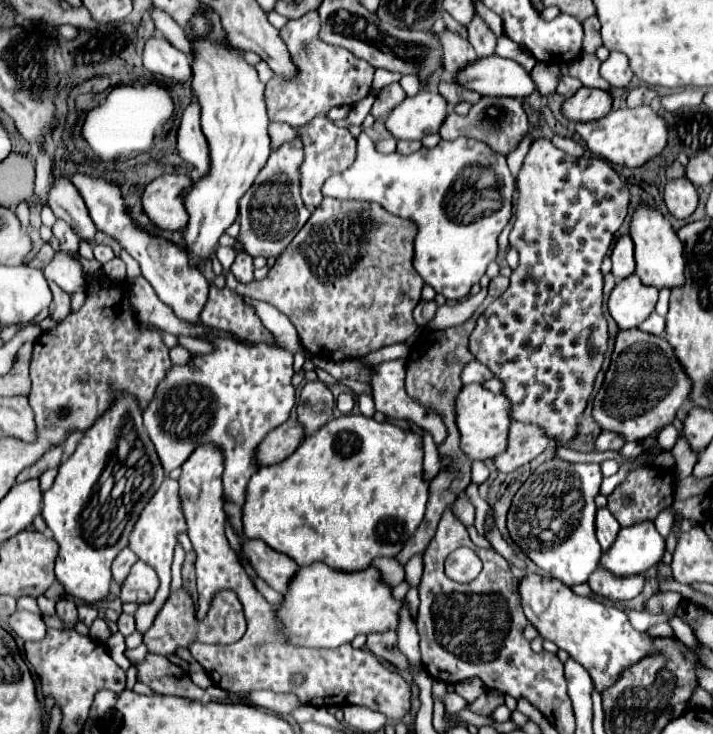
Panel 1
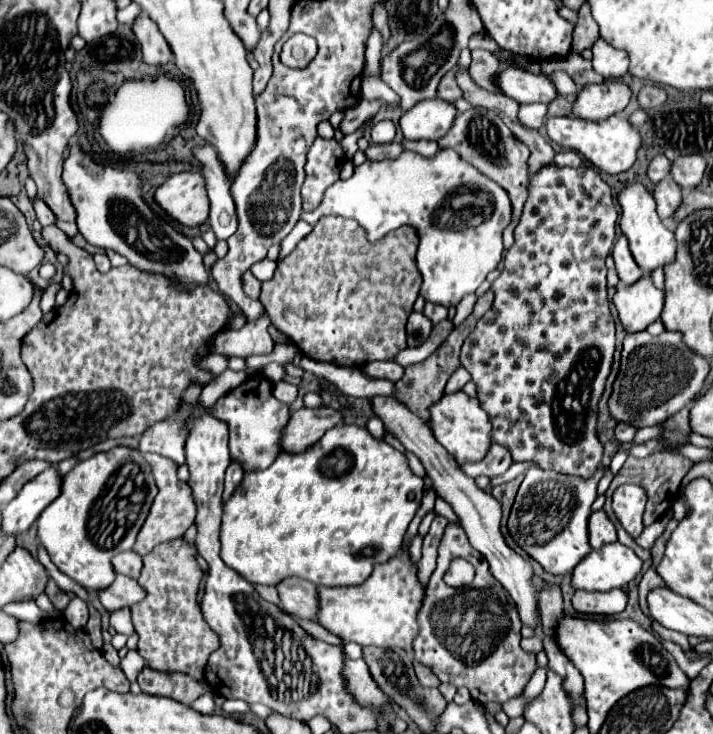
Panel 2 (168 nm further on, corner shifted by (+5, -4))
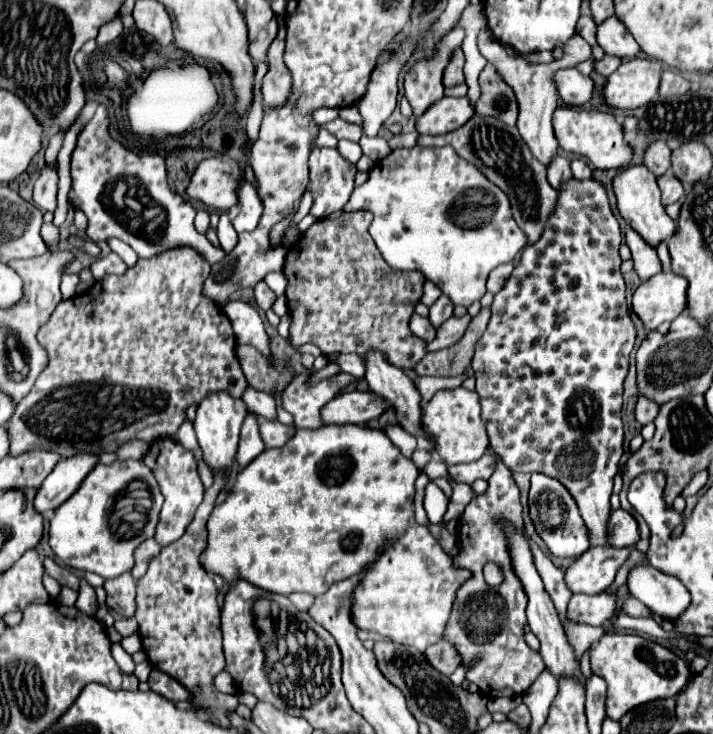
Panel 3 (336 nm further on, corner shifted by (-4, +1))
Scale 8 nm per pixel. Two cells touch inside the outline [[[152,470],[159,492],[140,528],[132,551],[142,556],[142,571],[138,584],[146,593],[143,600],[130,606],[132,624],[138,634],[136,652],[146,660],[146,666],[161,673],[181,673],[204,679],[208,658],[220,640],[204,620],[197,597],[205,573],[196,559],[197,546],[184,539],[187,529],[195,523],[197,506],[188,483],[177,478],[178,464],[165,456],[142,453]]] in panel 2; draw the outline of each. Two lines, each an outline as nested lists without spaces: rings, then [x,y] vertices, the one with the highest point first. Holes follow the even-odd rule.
[[[142,453],[143,458],[148,462],[148,467],[152,470],[159,492],[154,497],[154,502],[148,513],[143,527],[140,528],[138,536],[133,545],[132,551],[139,556],[145,557],[151,550],[163,542],[174,540],[176,537],[184,536],[187,529],[195,523],[197,517],[197,506],[193,496],[193,491],[188,483],[181,482],[177,478],[178,464],[165,456],[154,453]]]
[[[184,536],[168,540],[155,546],[151,553],[142,557],[142,571],[139,575],[138,584],[146,593],[143,600],[138,604],[130,606],[132,624],[138,634],[138,648],[136,652],[146,660],[146,666],[161,673],[181,673],[195,679],[204,679],[208,658],[216,648],[219,648],[220,640],[215,632],[204,620],[200,603],[197,597],[199,585],[205,580],[205,573],[199,567],[196,559],[197,546],[184,539]]]

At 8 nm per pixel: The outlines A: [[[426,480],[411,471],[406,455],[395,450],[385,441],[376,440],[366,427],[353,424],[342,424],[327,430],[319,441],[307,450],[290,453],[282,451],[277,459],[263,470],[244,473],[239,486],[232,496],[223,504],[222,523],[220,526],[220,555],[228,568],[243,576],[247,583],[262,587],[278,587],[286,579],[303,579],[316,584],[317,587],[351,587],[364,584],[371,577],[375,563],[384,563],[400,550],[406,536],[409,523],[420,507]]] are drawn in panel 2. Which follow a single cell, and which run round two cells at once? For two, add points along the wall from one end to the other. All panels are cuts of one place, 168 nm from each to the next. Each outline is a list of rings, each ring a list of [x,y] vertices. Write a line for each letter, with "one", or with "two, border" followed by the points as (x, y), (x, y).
A: one

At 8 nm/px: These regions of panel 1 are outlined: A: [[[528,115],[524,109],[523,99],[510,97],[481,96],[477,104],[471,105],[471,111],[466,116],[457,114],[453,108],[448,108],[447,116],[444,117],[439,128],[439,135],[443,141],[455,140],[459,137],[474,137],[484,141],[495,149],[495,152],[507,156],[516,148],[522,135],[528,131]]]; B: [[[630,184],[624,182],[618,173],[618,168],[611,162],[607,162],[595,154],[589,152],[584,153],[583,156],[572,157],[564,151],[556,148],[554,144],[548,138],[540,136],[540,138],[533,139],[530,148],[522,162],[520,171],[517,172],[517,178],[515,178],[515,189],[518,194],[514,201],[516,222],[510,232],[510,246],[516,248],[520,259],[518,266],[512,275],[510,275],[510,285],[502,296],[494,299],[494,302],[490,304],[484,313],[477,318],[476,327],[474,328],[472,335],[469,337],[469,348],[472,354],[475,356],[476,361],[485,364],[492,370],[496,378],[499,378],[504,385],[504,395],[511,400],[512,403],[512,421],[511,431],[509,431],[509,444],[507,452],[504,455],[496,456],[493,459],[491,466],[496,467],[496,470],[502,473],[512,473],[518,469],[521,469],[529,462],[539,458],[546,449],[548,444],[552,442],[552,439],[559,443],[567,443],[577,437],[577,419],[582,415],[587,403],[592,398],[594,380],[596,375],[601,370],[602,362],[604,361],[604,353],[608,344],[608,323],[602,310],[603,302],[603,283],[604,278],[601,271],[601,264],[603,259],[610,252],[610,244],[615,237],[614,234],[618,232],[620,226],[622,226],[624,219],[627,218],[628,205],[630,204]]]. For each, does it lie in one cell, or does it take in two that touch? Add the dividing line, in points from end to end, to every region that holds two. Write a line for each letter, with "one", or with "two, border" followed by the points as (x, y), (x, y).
A: one
B: two, border (513, 421), (523, 420), (537, 423), (552, 438)

